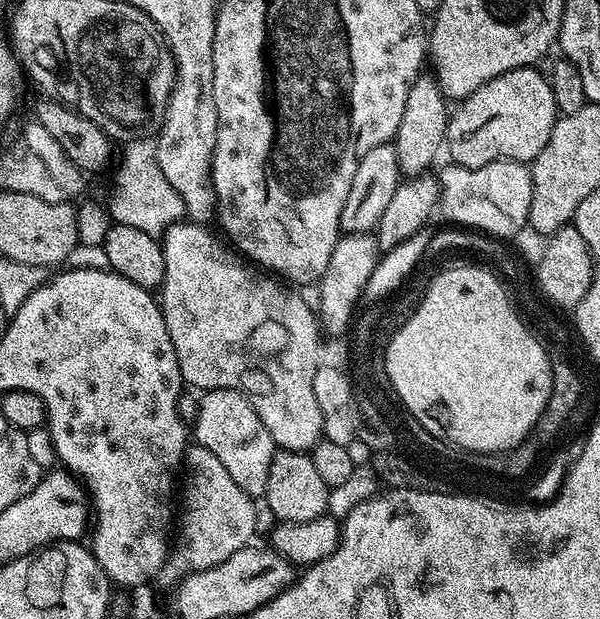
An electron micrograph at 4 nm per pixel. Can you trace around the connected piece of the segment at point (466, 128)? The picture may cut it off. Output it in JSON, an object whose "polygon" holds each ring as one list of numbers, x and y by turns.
{"polygon":[[532,66,506,72,478,88,451,111,446,154,458,166,482,168,491,162,531,163,546,148,558,111,547,77]]}

